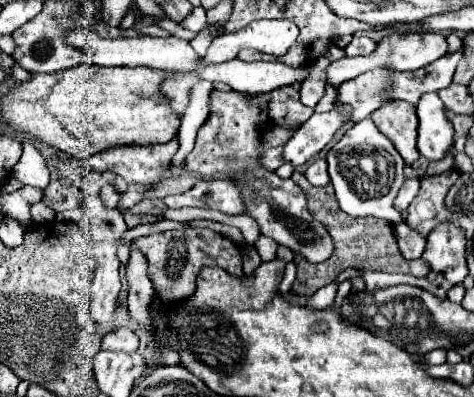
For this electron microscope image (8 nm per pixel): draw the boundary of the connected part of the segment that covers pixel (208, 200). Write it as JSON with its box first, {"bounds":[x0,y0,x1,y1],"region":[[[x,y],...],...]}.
{"bounds":[164,182,246,214],"region":[[[198,182],[192,190],[180,196],[164,198],[164,204],[168,208],[212,208],[220,210],[224,214],[246,214],[244,198],[240,192],[240,186],[234,182]]]}

